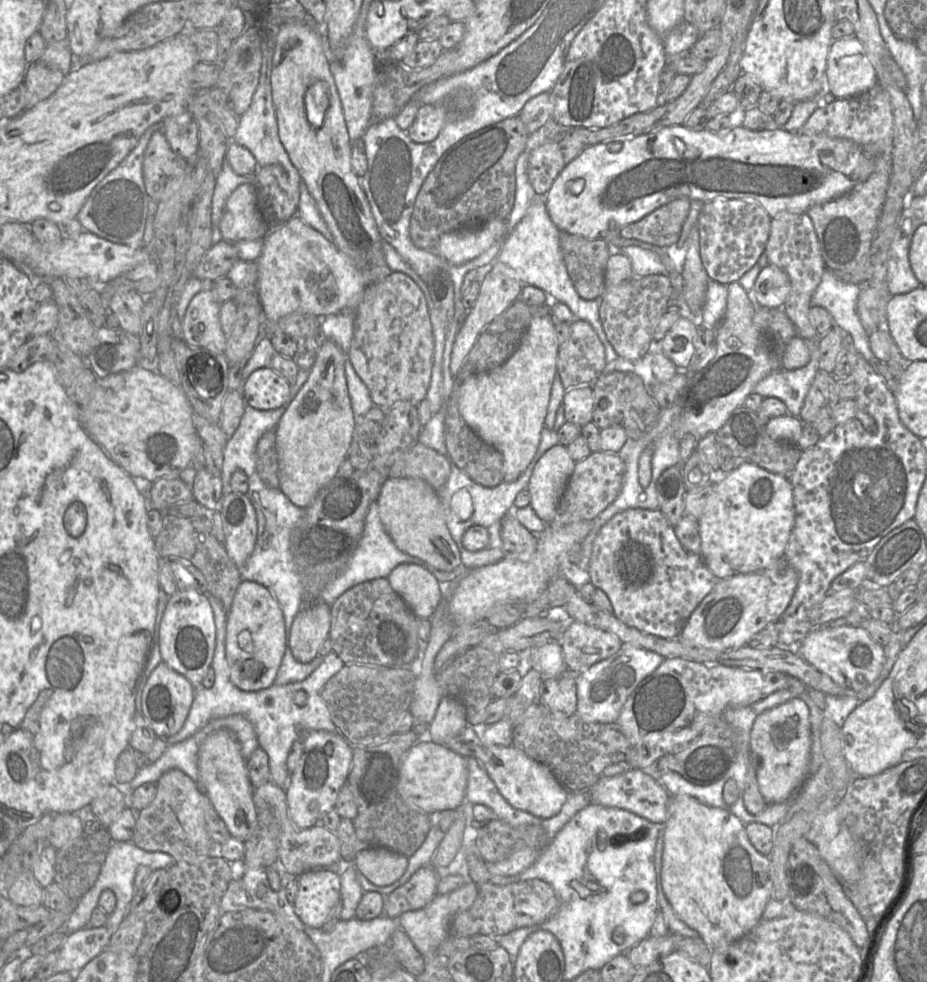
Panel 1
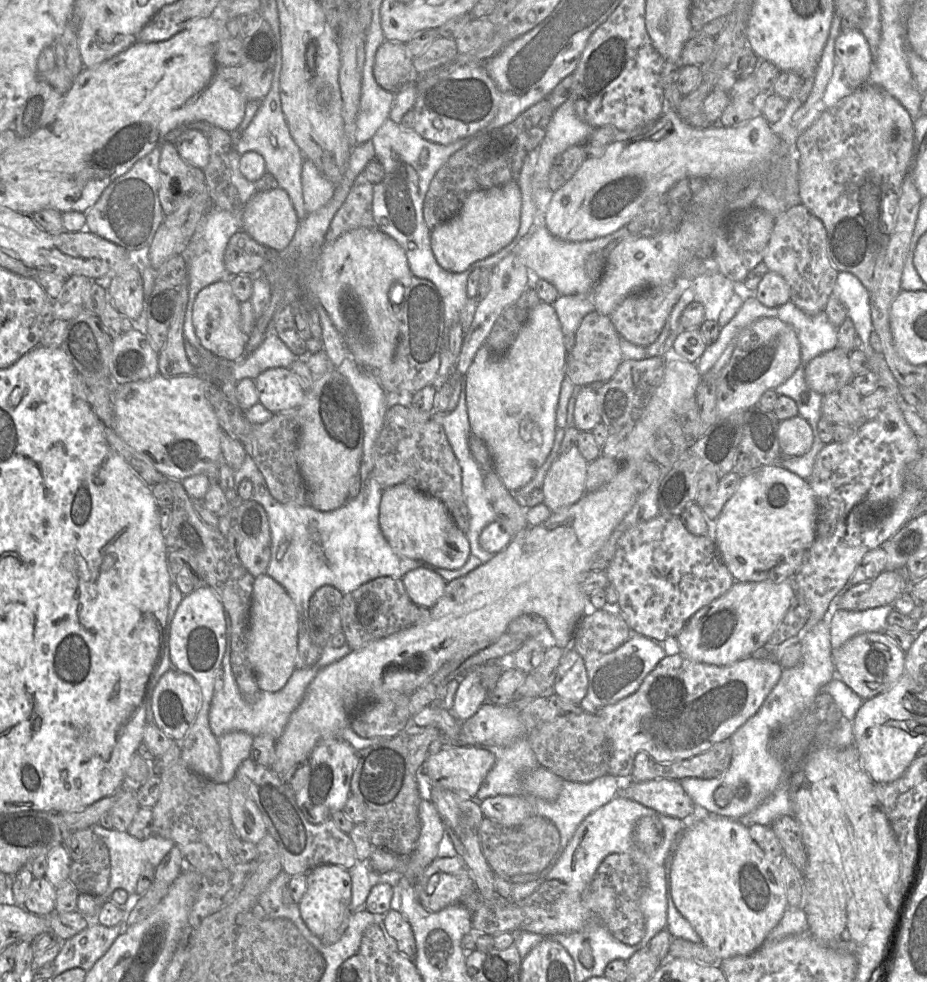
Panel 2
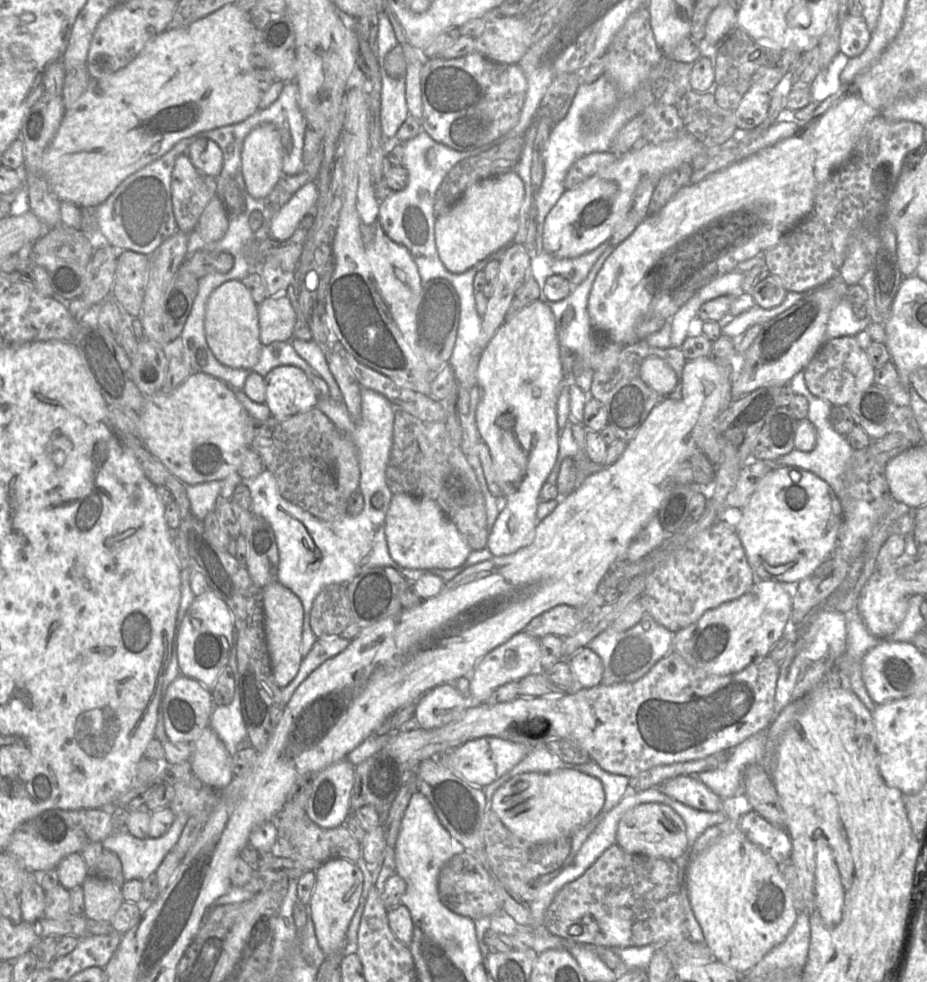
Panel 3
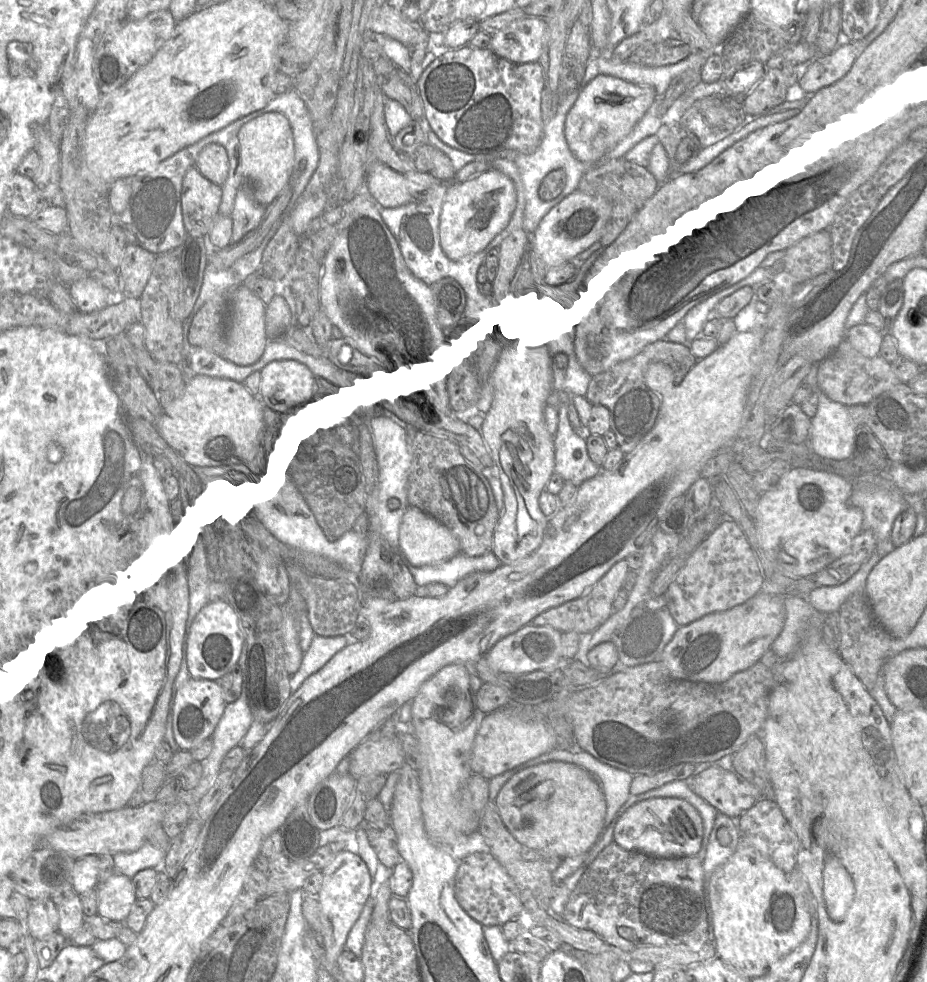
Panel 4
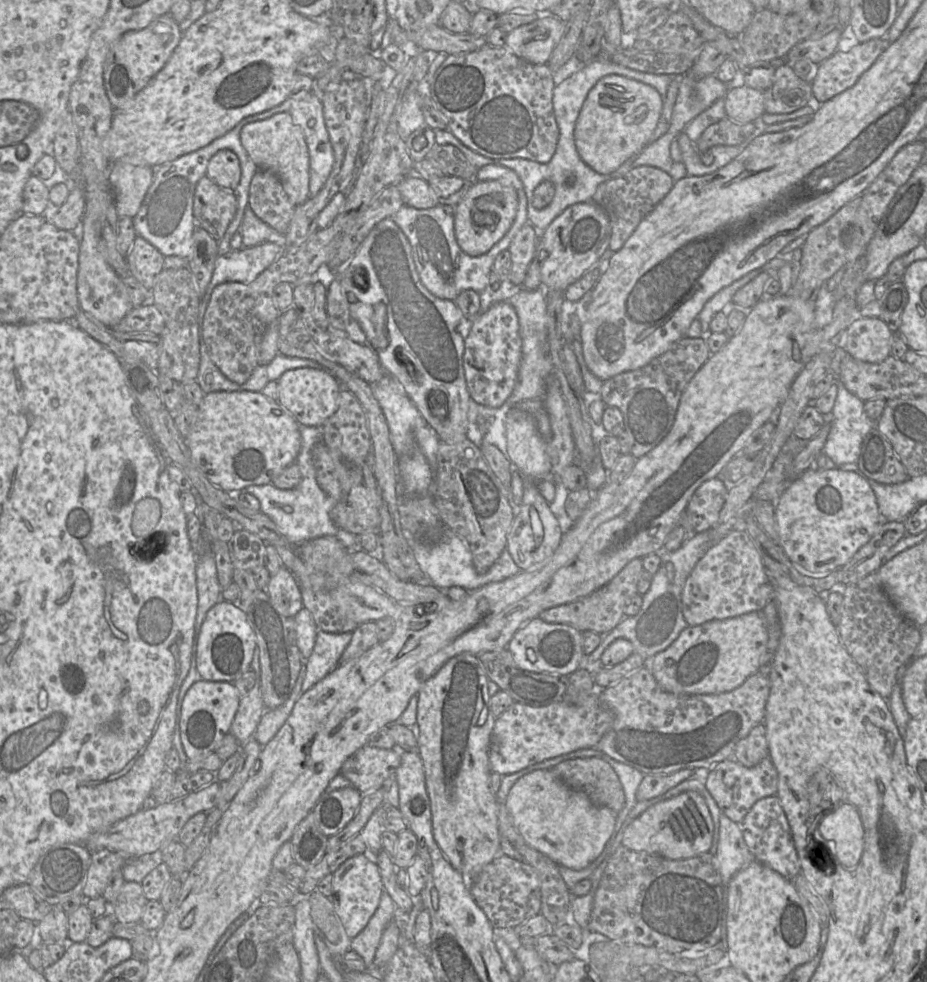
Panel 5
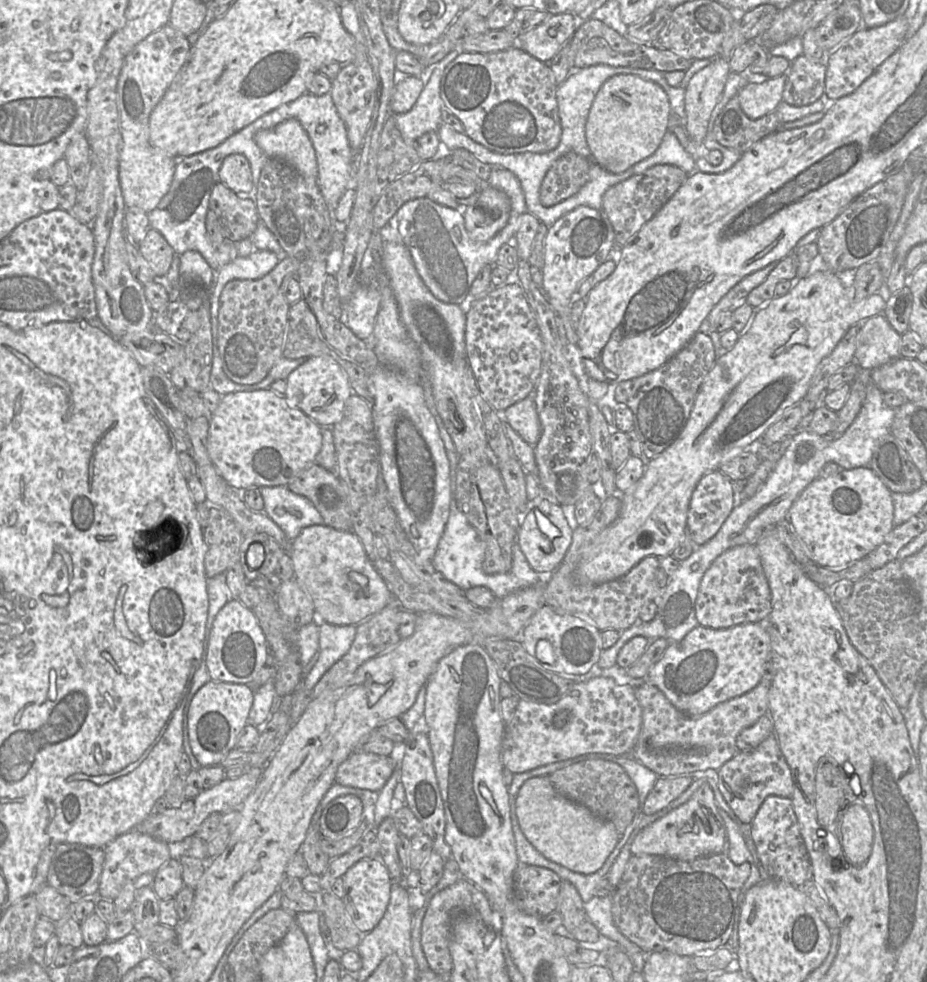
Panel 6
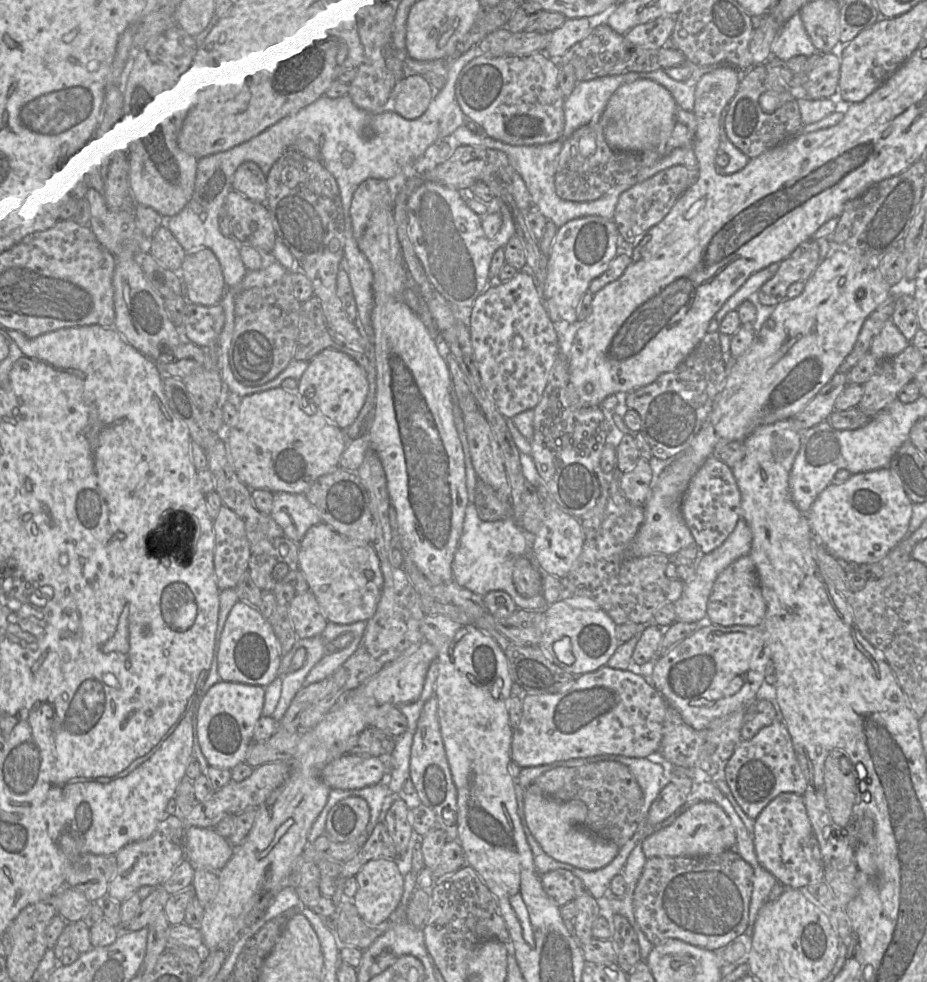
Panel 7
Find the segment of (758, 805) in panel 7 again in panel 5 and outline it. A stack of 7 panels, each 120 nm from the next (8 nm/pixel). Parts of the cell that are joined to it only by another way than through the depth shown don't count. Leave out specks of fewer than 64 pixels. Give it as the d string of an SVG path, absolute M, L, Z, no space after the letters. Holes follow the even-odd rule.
M769 756L753 767L743 766L731 757L709 769L705 786L721 812L732 821L741 823L758 800L777 794L778 773Z

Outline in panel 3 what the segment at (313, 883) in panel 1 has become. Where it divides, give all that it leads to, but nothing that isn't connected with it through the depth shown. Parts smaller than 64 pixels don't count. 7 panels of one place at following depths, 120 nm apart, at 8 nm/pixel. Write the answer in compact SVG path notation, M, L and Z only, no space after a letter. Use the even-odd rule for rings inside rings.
M334 858L320 865L315 871L315 877L308 906L318 944L326 957L344 955L349 950L345 944L348 927L361 901L363 873L357 864L343 858Z

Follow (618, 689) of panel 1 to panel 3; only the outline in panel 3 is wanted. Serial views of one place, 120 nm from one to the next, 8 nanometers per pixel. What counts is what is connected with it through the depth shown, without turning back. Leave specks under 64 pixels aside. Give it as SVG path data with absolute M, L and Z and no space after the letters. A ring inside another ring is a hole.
M645 613L636 625L626 631L616 632L608 628L597 635L587 647L601 658L603 664L601 684L609 686L634 682L644 676L659 660L670 653L673 634Z

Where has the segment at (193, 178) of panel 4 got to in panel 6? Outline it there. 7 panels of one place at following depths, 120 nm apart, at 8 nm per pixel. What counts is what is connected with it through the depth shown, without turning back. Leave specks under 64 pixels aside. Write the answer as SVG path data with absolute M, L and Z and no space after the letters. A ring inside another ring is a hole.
M221 182L211 192L209 210L215 213L224 238L232 242L250 238L260 221L256 200L249 197L249 193L236 193Z

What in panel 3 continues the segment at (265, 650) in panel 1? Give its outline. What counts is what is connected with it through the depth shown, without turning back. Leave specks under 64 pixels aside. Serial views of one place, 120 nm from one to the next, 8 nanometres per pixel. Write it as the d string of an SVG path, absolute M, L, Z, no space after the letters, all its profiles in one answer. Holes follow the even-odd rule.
M279 581L263 587L264 628L272 663L273 677L280 688L286 687L297 675L303 659L301 642L304 610L300 599Z

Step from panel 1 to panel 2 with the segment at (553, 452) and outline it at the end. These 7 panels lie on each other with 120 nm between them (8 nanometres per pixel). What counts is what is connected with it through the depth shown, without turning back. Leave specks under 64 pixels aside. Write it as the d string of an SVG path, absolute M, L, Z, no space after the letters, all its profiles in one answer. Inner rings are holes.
M577 446L560 454L551 464L541 487L544 503L552 513L562 510L577 502L585 494L585 481L588 462L583 458Z

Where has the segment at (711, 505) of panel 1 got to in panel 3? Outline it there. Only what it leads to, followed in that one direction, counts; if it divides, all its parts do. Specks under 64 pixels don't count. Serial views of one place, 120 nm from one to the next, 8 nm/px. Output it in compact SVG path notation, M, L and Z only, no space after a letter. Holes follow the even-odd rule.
M781 467L769 472L760 481L749 502L742 508L736 530L755 577L771 582L799 582L831 557L842 522L840 500L825 481L799 468Z

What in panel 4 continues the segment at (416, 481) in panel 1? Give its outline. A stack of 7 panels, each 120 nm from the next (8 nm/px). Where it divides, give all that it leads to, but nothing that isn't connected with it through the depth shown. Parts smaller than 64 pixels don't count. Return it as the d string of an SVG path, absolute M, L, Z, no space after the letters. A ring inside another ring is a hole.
M409 506L402 517L398 550L416 567L443 563L461 552L458 538L445 525L414 506Z

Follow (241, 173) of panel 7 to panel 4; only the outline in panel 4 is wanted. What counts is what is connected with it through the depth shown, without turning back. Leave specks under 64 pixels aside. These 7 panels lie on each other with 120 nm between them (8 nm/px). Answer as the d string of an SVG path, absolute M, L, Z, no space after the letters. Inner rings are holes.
M216 143L206 145L199 153L195 166L208 180L219 186L223 185L229 170L226 149Z

